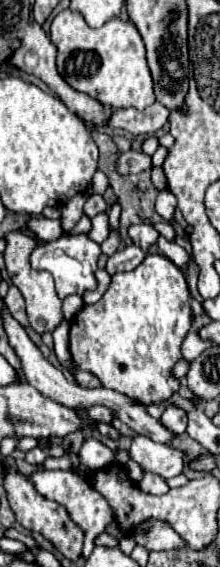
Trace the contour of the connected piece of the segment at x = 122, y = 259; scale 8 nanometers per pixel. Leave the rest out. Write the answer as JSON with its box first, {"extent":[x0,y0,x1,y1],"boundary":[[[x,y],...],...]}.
{"extent":[107,245,145,273],"boundary":[[[127,245],[125,249],[117,251],[115,255],[111,255],[107,259],[107,273],[121,273],[121,271],[133,271],[137,265],[141,265],[141,261],[145,259],[145,251],[137,245]]]}

